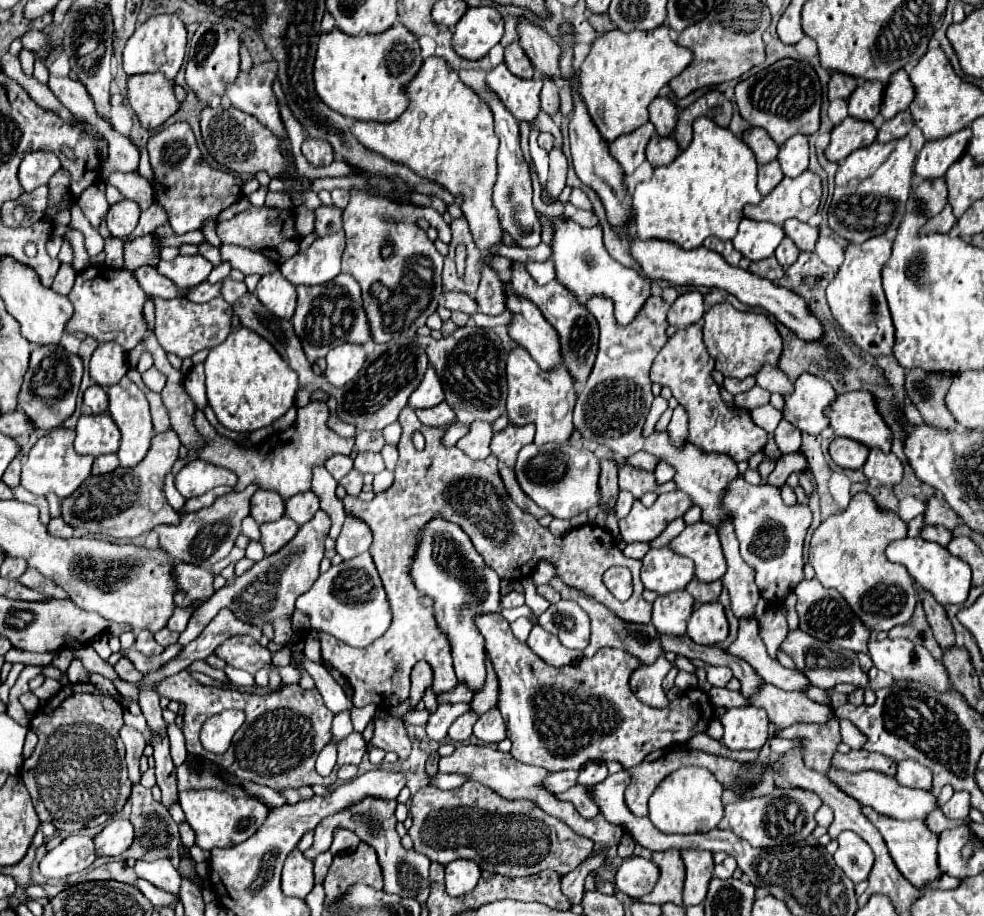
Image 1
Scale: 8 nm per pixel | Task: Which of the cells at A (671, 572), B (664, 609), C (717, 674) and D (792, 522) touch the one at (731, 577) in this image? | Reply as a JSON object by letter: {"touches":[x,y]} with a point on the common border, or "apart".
{"A":"apart","B":"apart","C":"apart","D":{"touches":[744,560]}}

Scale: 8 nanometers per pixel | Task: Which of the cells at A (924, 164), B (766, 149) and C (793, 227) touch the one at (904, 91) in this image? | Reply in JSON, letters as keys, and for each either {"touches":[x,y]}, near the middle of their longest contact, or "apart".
{"A":"apart","B":"apart","C":"apart"}

